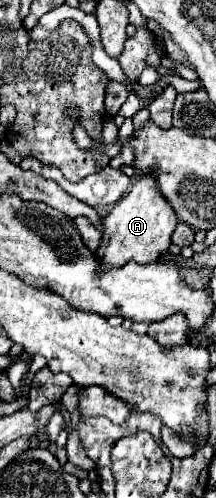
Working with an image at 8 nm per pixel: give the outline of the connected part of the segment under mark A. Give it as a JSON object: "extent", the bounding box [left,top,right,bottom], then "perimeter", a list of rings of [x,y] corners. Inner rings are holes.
{"extent":[96,176,176,268],"perimeter":[[[142,176],[134,182],[128,194],[124,194],[110,214],[102,220],[104,240],[96,252],[100,268],[120,268],[126,262],[134,260],[136,264],[152,264],[158,262],[160,256],[170,246],[170,236],[176,228],[176,214],[170,204],[160,196],[156,182],[152,176]]]}

